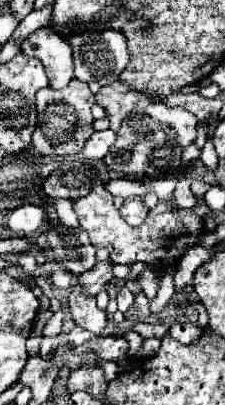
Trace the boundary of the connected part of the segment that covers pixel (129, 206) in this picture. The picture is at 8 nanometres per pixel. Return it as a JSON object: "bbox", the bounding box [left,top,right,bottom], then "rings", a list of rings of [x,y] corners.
{"bbox":[120,198,148,226],"rings":[[[126,198],[120,208],[120,214],[130,226],[140,226],[148,214],[148,208],[140,198]]]}

